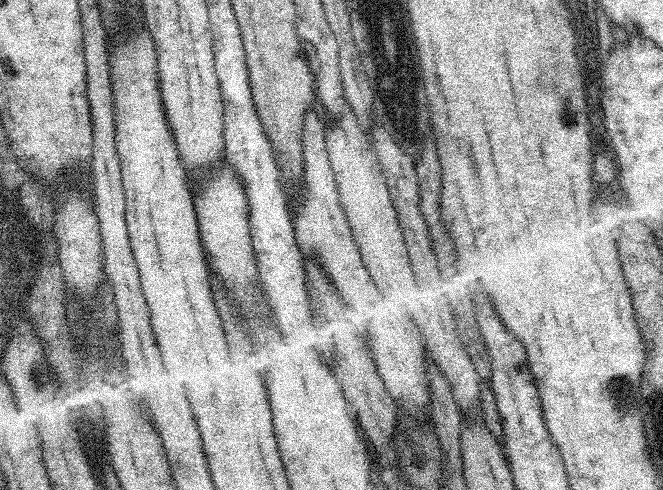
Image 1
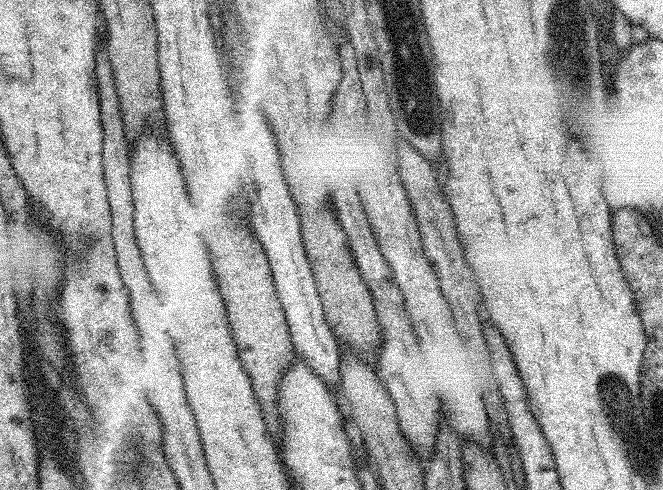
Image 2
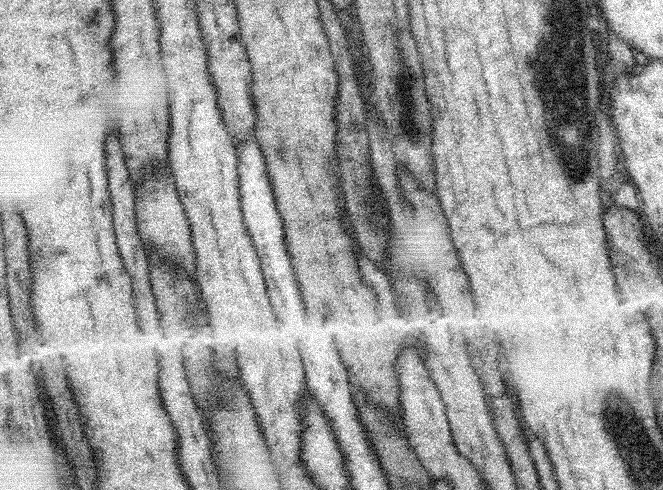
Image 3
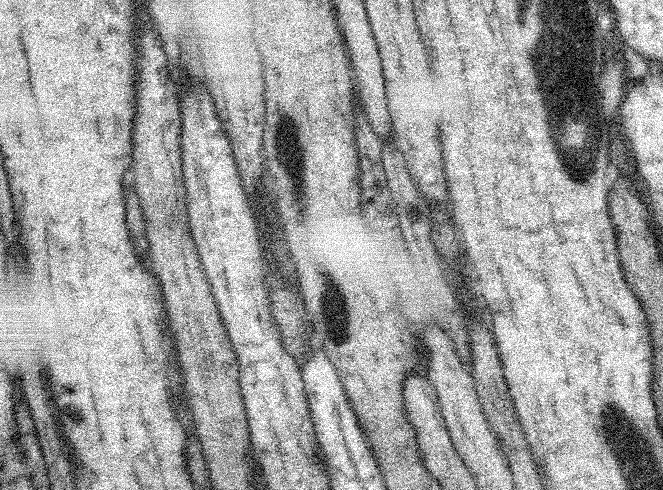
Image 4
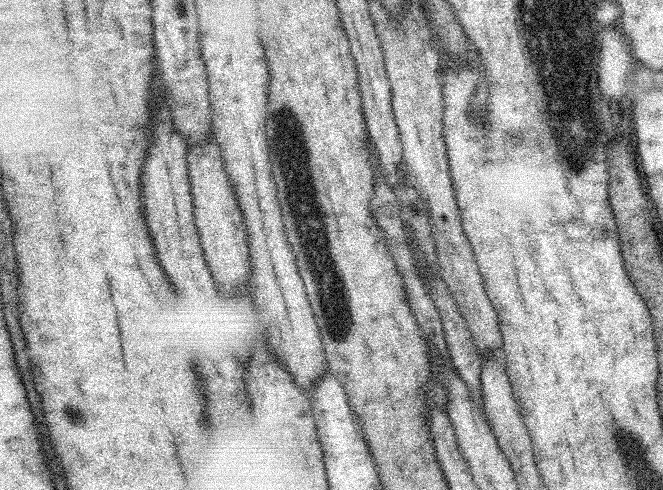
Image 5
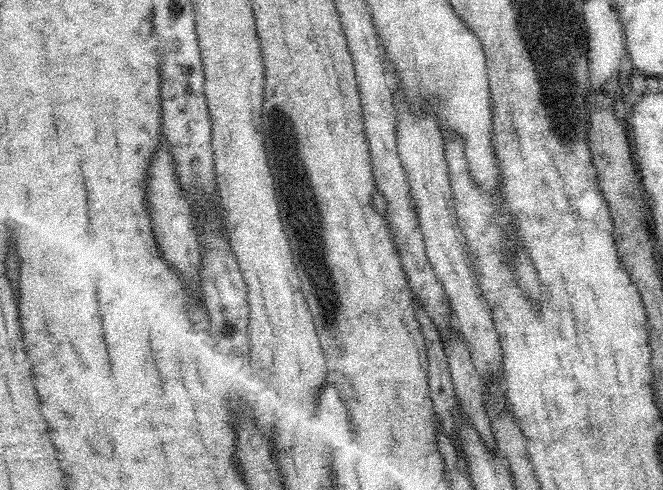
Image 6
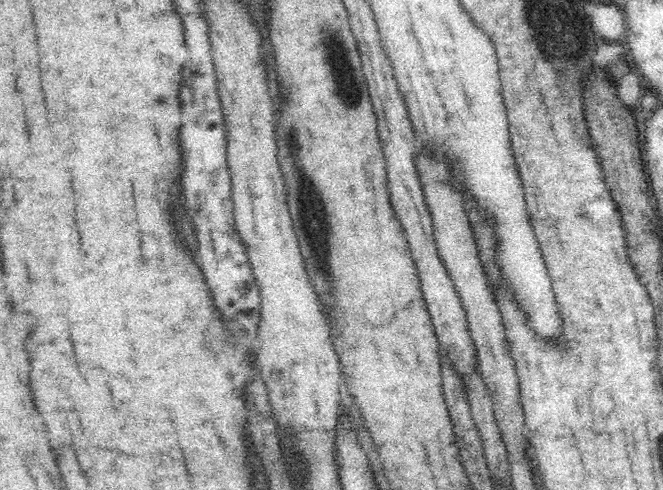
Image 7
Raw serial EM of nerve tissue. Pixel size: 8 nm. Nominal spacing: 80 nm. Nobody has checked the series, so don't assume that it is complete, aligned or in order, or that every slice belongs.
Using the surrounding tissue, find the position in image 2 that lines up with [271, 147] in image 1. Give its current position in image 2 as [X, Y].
[282, 134]

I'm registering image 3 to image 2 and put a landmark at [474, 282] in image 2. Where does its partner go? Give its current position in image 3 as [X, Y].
[465, 293]

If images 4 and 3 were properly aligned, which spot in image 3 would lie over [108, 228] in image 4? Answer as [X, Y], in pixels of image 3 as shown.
[102, 229]

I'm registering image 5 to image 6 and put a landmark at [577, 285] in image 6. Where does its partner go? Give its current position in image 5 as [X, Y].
[585, 290]

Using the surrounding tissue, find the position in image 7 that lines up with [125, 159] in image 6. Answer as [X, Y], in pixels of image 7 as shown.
[133, 164]

